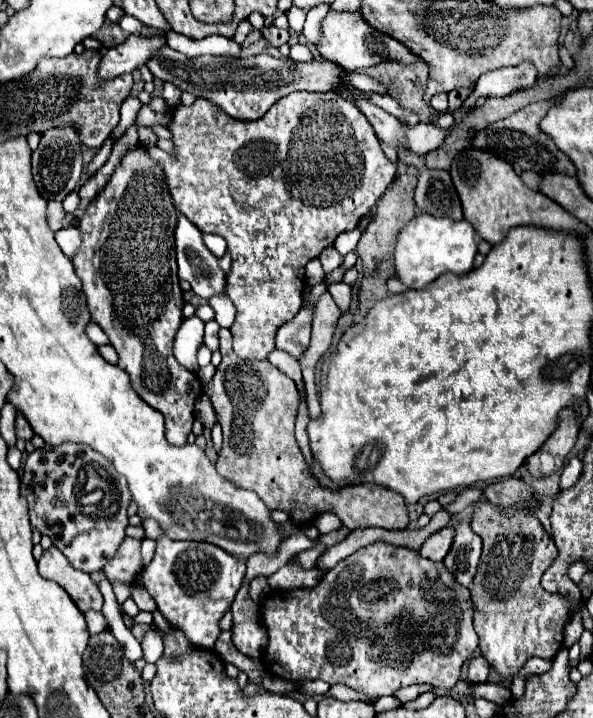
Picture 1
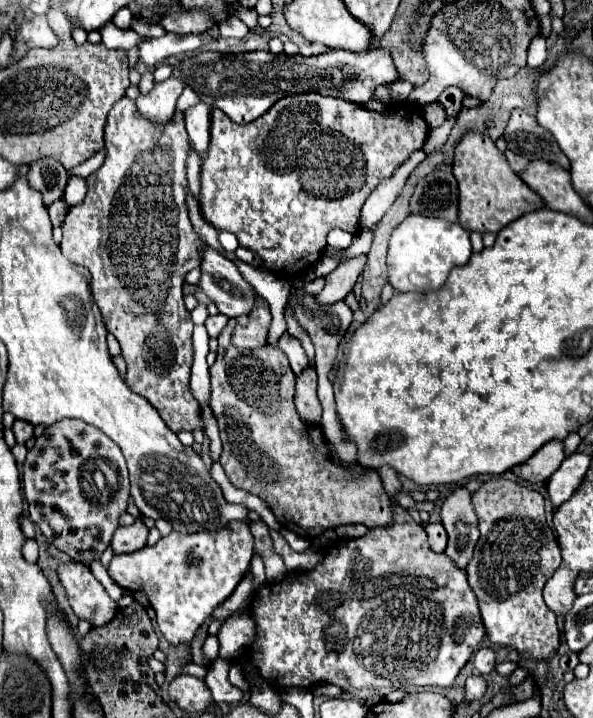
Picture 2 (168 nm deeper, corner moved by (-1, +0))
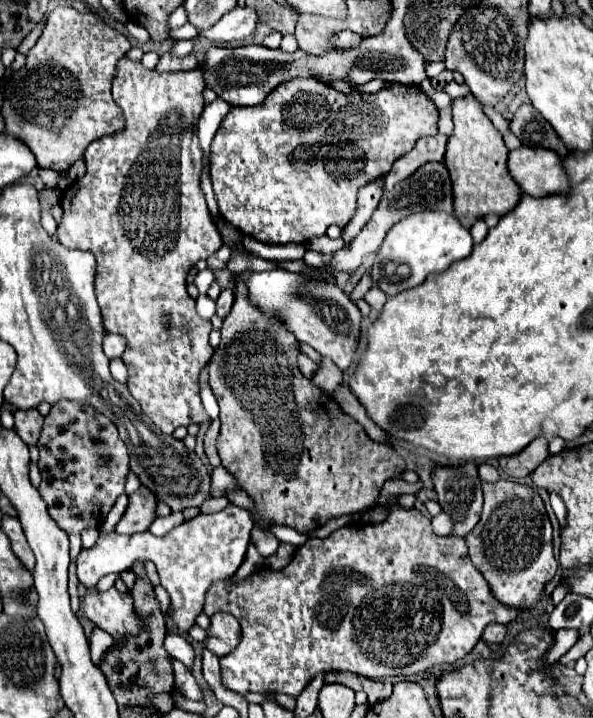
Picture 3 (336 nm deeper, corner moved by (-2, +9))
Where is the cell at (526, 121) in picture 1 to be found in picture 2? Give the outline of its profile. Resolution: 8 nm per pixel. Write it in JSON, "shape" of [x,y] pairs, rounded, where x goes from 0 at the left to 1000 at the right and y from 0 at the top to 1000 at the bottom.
{"shape":[[[867,153],[863,164],[850,181],[850,195],[860,209],[870,214],[897,220],[914,220],[924,226],[938,226],[948,234],[961,234],[961,223],[941,206],[934,189],[917,181],[901,162],[890,162],[884,153]]]}

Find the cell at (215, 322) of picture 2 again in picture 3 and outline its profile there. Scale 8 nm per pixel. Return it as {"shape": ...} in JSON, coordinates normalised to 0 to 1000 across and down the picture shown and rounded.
{"shape":[[[373,403],[373,411],[366,416],[366,442],[379,444],[386,439],[390,425],[393,425],[393,416],[396,416],[393,403]]]}

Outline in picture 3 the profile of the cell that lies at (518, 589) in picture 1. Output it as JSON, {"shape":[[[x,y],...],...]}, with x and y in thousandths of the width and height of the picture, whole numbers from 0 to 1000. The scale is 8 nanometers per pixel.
{"shape":[[[841,667],[838,673],[815,673],[815,692],[811,726],[784,748],[791,779],[825,812],[831,831],[879,857],[906,845],[919,815],[939,795],[929,726],[909,687],[872,670]]]}

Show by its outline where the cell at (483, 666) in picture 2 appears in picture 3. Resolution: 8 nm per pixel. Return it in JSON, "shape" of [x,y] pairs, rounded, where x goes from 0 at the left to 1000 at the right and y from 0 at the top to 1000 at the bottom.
{"shape":[[[831,868],[831,870],[825,870],[818,879],[815,879],[815,893],[818,896],[848,896],[848,887],[852,887],[852,873],[848,870],[838,870],[838,868]]]}

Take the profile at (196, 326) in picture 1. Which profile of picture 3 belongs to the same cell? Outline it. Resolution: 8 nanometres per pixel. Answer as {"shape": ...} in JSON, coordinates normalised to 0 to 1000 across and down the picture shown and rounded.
{"shape":[[[349,372],[346,377],[336,377],[332,386],[329,386],[329,397],[336,403],[336,411],[349,411],[349,403],[356,400],[359,394],[359,377]]]}

